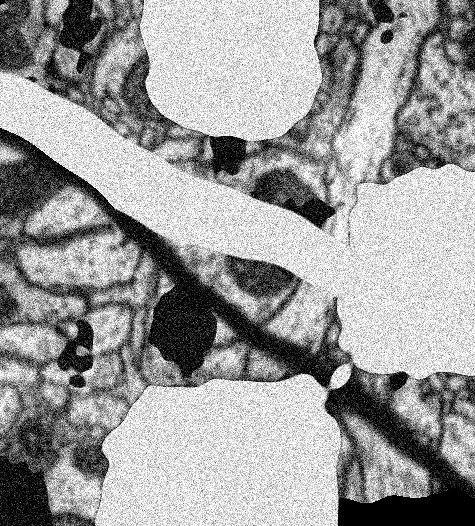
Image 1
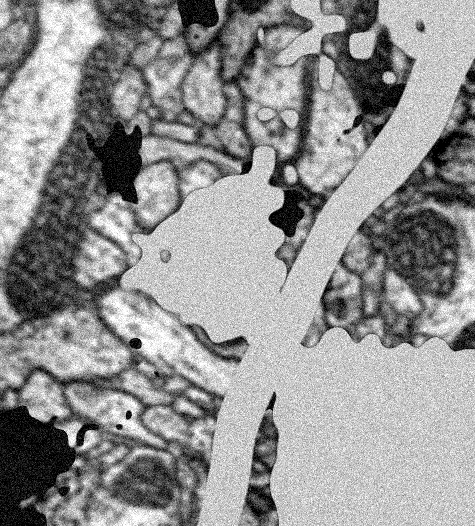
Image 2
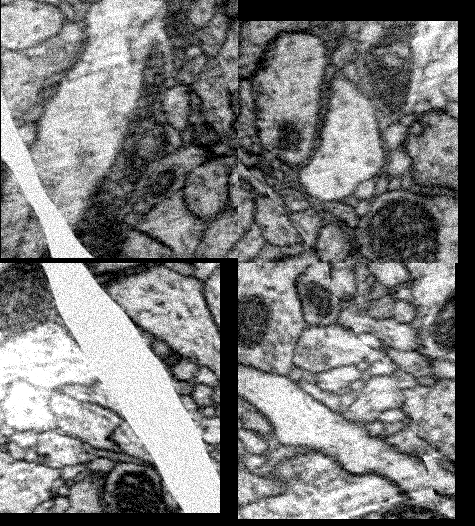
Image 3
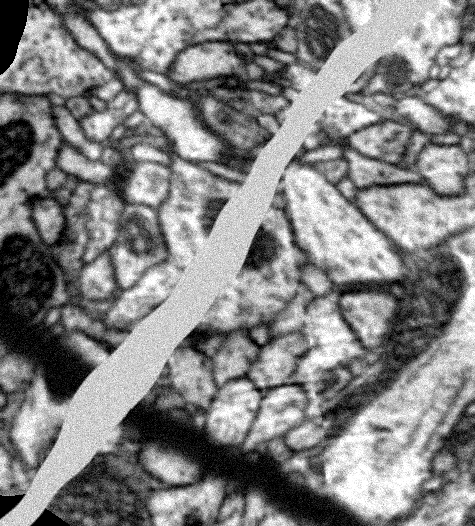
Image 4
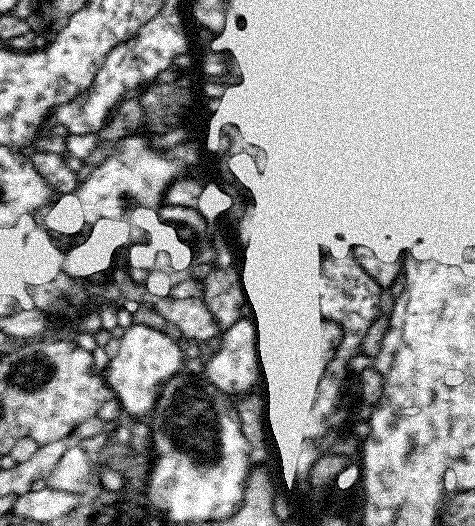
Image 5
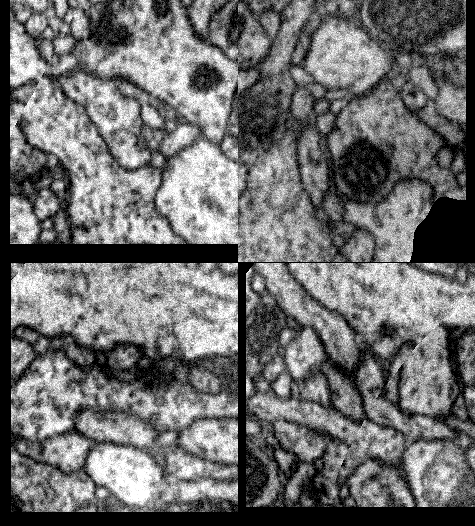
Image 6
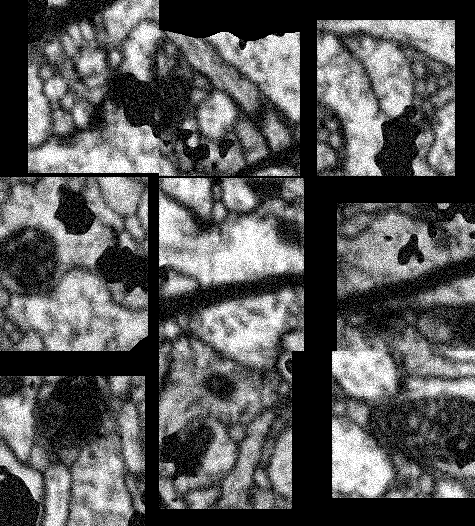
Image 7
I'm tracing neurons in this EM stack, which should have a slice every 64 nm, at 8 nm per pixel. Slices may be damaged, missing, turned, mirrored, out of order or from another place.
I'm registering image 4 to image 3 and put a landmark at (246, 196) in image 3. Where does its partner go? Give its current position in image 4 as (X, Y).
(220, 420)

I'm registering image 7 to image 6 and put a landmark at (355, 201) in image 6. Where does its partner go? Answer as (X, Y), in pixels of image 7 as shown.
(24, 297)

